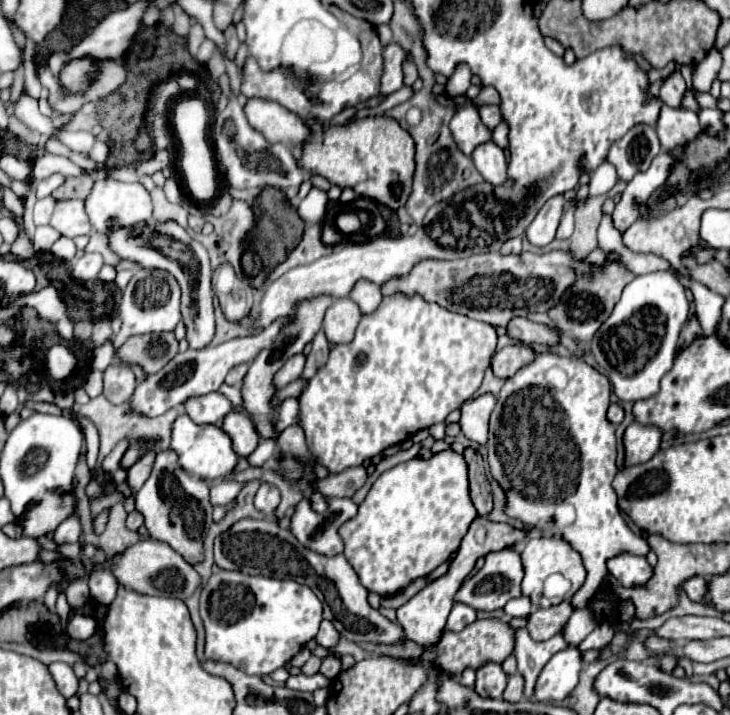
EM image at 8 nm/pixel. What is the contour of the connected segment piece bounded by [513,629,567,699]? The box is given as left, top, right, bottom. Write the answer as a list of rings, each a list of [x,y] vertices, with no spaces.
[[[517,629],[517,645],[515,645],[515,657],[519,665],[519,673],[525,677],[525,699],[533,699],[535,695],[535,681],[545,667],[545,663],[561,649],[565,649],[567,641],[563,635],[555,635],[549,641],[537,643],[529,637],[527,629]]]

